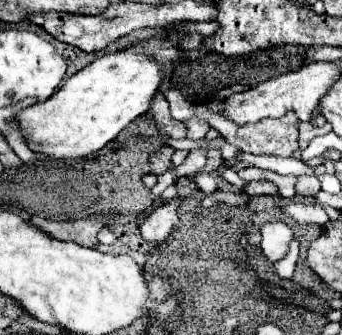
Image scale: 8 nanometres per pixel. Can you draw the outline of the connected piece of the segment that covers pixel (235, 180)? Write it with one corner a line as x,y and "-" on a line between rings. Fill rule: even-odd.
222,160
219,167
222,170
223,178
239,190
244,190
244,188
246,187
246,182
238,176
237,172
226,167
224,164
225,160

